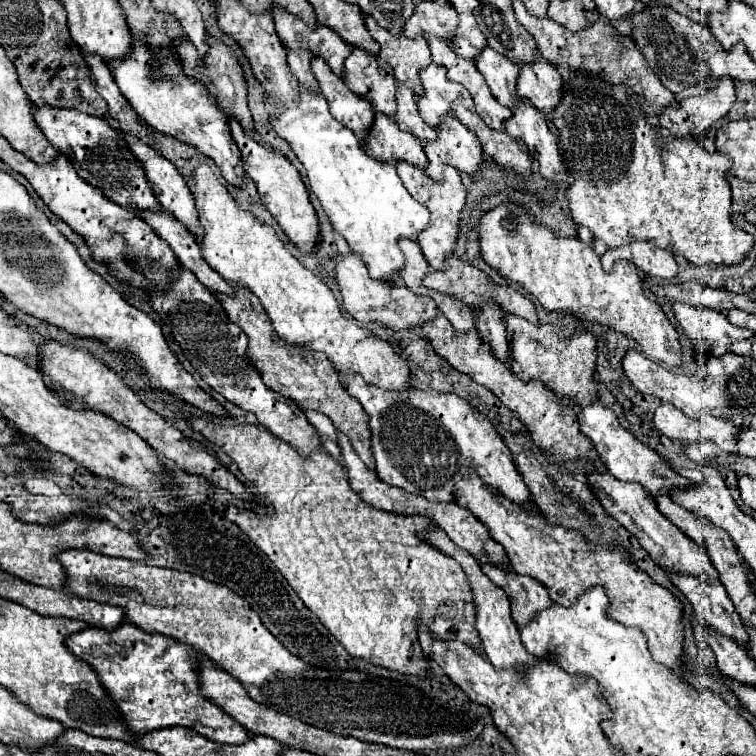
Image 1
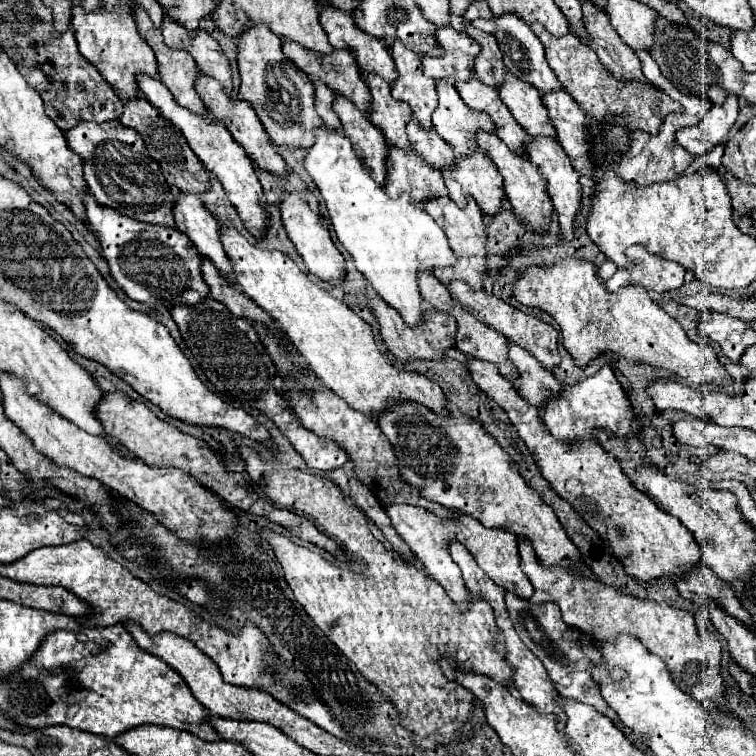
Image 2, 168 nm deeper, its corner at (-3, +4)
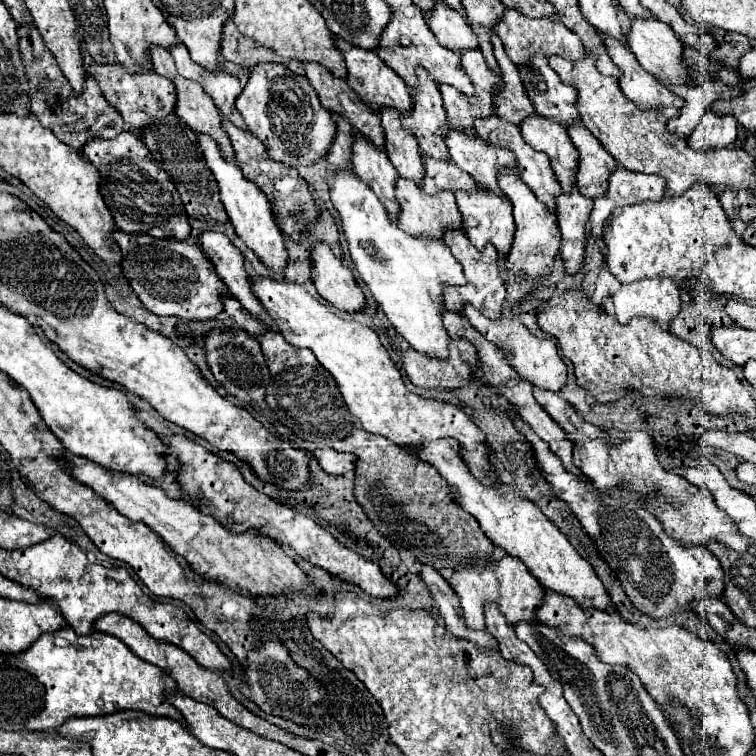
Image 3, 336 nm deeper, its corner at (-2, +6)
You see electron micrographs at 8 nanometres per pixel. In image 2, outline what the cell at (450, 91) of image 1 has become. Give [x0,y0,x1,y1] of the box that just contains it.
[433,81,493,151]

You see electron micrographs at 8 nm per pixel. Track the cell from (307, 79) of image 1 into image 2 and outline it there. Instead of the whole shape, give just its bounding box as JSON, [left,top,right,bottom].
[311,79,341,127]

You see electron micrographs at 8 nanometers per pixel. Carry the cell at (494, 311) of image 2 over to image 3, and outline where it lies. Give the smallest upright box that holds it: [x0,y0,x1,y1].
[464,305,566,393]

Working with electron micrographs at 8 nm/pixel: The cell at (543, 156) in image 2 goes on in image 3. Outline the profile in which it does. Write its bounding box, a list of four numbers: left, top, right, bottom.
[558,187,594,275]

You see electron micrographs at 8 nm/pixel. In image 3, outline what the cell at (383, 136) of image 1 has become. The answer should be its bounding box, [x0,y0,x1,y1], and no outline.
[396,179,462,241]

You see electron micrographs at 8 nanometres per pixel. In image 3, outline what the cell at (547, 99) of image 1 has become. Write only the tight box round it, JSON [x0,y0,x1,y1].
[568,127,618,199]

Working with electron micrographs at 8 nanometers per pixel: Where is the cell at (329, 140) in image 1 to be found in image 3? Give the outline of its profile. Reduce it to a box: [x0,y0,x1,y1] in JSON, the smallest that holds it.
[328,171,466,359]

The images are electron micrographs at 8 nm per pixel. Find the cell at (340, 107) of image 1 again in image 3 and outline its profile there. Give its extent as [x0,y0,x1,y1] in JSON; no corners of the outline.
[352,133,400,223]

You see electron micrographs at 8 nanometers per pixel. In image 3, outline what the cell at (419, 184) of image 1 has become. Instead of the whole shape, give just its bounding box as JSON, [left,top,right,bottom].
[444,231,506,319]

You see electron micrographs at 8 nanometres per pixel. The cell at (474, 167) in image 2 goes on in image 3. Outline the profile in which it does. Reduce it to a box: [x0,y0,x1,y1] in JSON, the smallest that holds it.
[456,189,514,255]

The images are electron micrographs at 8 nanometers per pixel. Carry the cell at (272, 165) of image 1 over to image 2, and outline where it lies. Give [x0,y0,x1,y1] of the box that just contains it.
[279,191,345,283]

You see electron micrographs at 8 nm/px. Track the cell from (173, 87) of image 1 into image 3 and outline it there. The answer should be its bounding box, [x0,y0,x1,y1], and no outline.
[198,137,288,273]

